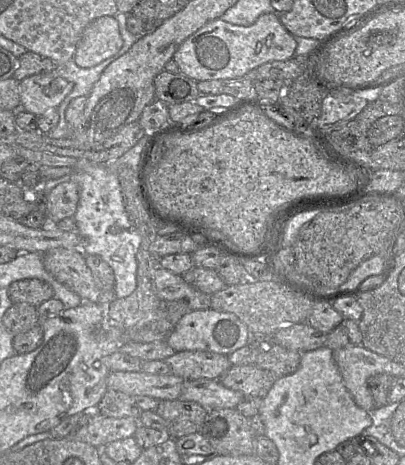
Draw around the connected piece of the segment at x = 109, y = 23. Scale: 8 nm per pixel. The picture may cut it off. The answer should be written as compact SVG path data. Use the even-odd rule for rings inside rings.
M102 16L85 29L74 62L81 68L91 68L113 57L123 46L119 23L115 16Z

